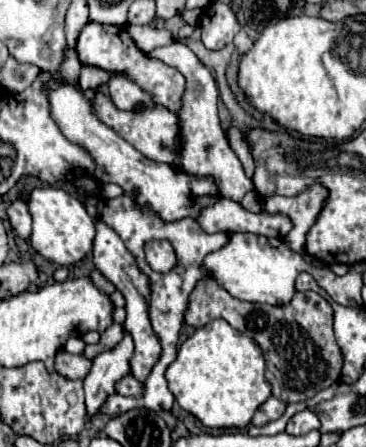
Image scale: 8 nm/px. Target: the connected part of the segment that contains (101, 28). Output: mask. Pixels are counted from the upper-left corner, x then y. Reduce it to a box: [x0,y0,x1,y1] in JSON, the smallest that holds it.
[77,23,185,113]

